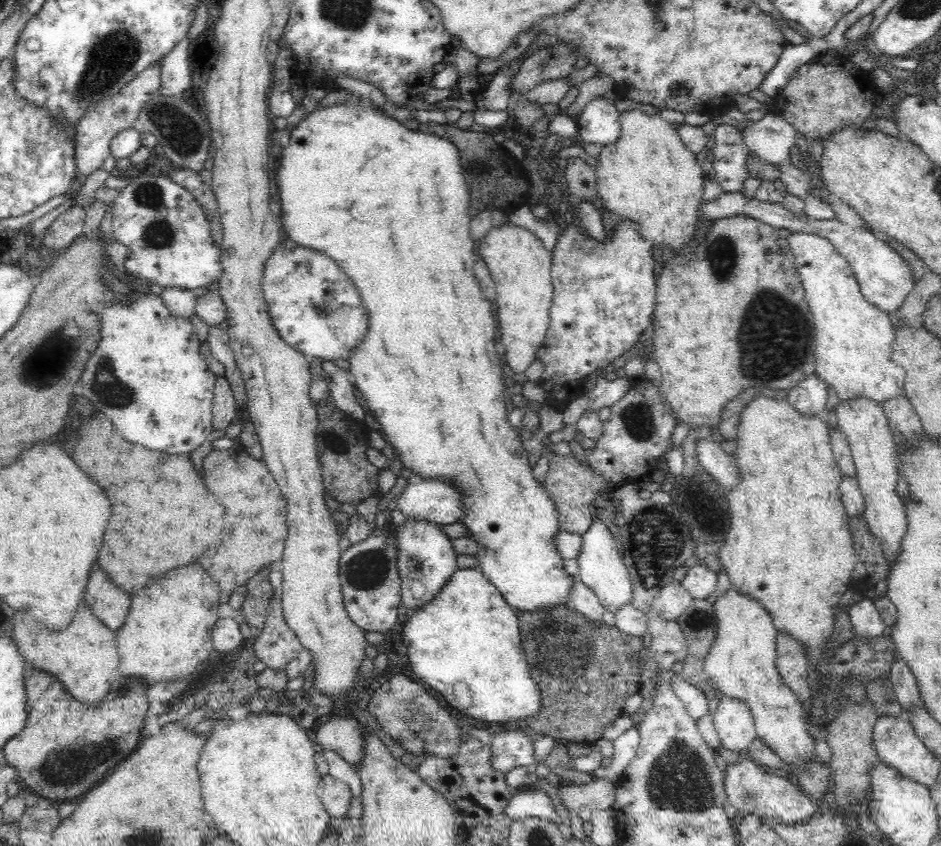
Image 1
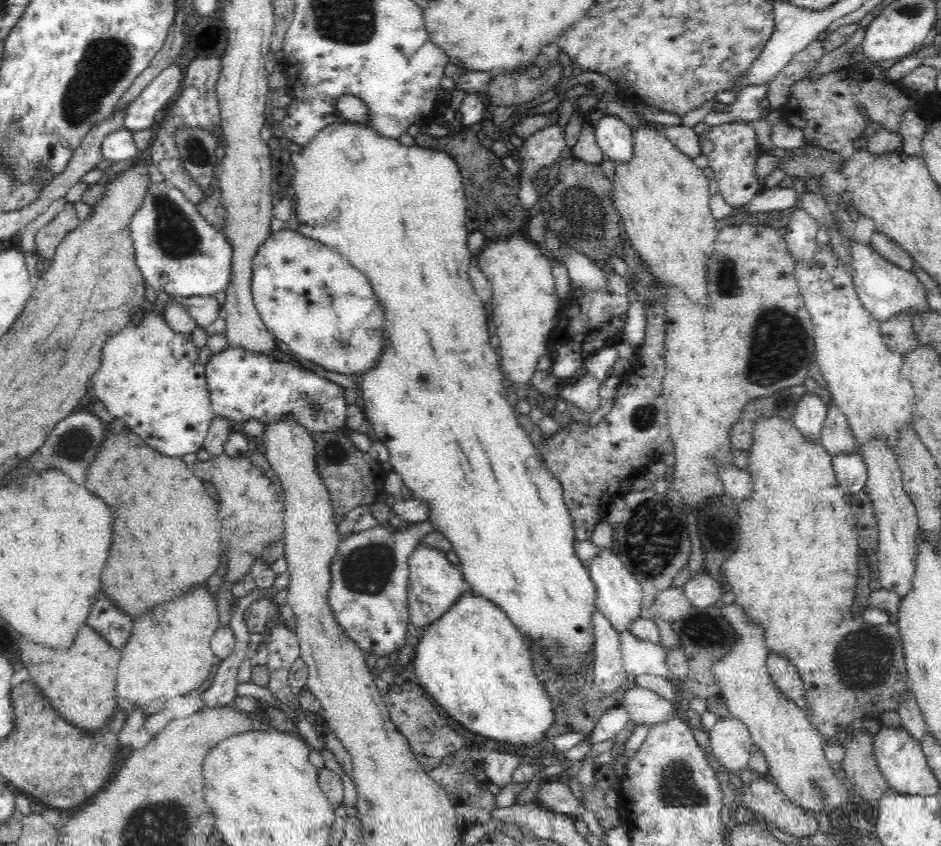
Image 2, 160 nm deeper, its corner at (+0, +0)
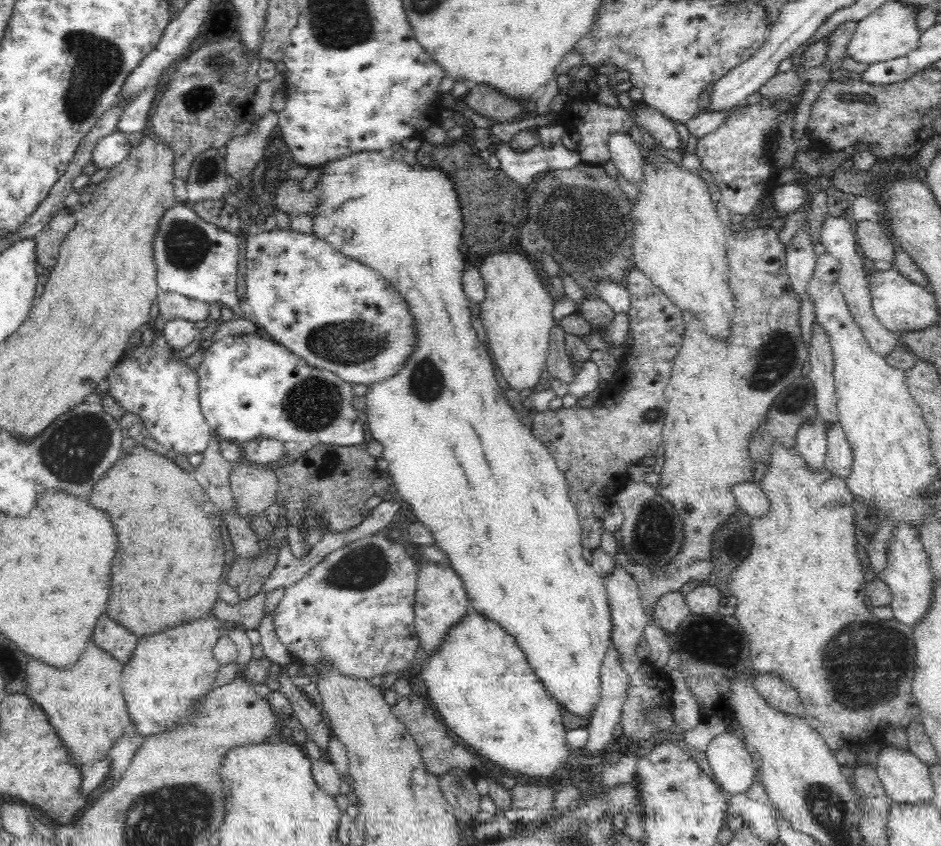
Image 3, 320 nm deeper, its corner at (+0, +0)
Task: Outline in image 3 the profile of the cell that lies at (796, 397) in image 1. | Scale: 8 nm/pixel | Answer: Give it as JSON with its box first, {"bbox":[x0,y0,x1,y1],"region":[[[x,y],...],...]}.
{"bbox":[795,418,827,471],"region":[[[818,418],[804,424],[798,430],[795,444],[796,452],[806,461],[812,471],[821,471],[825,468],[825,454],[827,453],[825,424]]]}

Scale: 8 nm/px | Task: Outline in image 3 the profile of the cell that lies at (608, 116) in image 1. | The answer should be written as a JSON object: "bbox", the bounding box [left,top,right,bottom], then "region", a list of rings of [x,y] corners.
{"bbox":[609,134,645,186],"region":[[[613,134],[609,138],[610,153],[619,174],[635,186],[644,180],[643,164],[645,157],[630,135]]]}

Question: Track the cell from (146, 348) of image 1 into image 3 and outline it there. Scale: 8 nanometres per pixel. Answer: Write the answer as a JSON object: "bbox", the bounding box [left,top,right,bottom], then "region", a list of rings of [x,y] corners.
{"bbox":[110,330,212,454],"region":[[[156,330],[152,348],[141,345],[116,364],[116,372],[110,372],[110,396],[119,401],[126,413],[142,417],[144,427],[154,440],[176,454],[200,454],[208,448],[212,432],[205,422],[198,400],[198,378],[187,366],[186,360],[176,360],[176,354],[168,347],[160,330]]]}

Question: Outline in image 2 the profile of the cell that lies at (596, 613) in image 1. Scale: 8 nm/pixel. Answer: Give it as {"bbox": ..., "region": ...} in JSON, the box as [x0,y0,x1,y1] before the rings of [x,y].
{"bbox":[592,609,630,695],"region":[[[599,609],[592,615],[594,624],[595,650],[593,677],[602,695],[615,693],[622,685],[630,683],[630,676],[624,668],[619,633]]]}

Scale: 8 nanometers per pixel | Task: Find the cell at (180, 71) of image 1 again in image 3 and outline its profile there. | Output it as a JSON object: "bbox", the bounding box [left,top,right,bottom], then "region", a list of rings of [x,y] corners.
{"bbox":[116,83,158,135],"region":[[[155,83],[146,87],[144,93],[132,99],[120,112],[118,122],[116,122],[116,131],[120,131],[123,135],[132,134],[132,132],[143,133],[156,92],[158,92],[158,85]]]}

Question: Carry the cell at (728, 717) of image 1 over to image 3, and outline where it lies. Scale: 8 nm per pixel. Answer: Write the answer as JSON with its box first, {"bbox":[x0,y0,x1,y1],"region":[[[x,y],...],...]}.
{"bbox":[705,729,758,796],"region":[[[728,729],[715,736],[705,750],[716,782],[727,796],[746,794],[758,782],[758,772],[744,743]]]}

